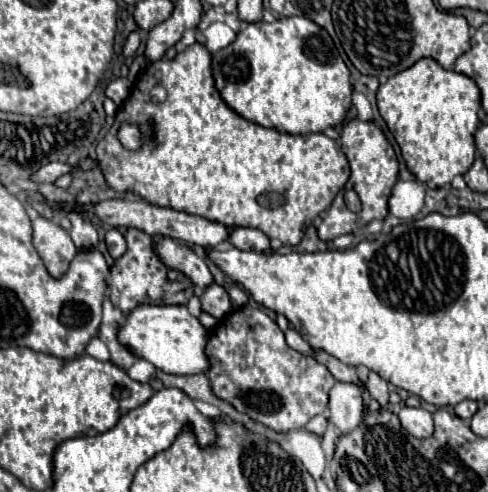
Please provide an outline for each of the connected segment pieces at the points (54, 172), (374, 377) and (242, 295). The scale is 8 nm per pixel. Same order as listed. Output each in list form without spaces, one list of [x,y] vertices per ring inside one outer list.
[[[58,161],[48,162],[31,175],[31,179],[38,183],[54,183],[62,175],[69,174],[73,168]]]
[[[369,372],[367,390],[369,390],[371,398],[375,398],[381,406],[387,406],[387,402],[389,402],[389,388],[387,388],[387,382],[377,372]]]
[[[231,286],[229,296],[231,296],[231,302],[233,302],[233,308],[243,308],[249,302],[247,292],[243,288],[239,288],[239,286]]]

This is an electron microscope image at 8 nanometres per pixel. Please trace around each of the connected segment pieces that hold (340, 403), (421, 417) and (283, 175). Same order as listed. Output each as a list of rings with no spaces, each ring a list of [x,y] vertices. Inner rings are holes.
[[[337,382],[329,392],[329,420],[343,432],[353,432],[361,424],[363,396],[355,384]]]
[[[403,406],[399,412],[401,426],[415,438],[429,438],[433,434],[433,414],[423,408]]]
[[[199,42],[179,52],[173,60],[163,58],[145,68],[143,82],[137,84],[137,90],[133,90],[127,102],[119,108],[115,124],[97,144],[97,160],[107,184],[117,192],[133,190],[151,204],[197,214],[225,226],[259,228],[271,240],[279,240],[287,246],[301,242],[313,218],[331,206],[337,192],[349,180],[349,164],[343,150],[325,134],[281,134],[277,130],[253,124],[233,112],[215,88],[211,52]],[[155,84],[161,84],[167,90],[167,100],[161,104],[153,104],[149,92],[143,96],[143,88],[153,88]],[[123,122],[133,122],[141,130],[143,146],[139,150],[127,150],[121,146],[117,130]]]

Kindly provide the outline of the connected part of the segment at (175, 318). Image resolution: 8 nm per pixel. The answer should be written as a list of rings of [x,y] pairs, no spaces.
[[[137,306],[125,316],[119,340],[167,374],[201,374],[209,370],[209,358],[205,354],[209,332],[189,314],[187,306]]]

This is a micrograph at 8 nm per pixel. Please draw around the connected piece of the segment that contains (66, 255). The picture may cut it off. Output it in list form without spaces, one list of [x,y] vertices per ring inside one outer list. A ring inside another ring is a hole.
[[[43,216],[33,222],[33,246],[37,248],[49,274],[55,278],[67,272],[69,260],[73,260],[73,256],[77,254],[69,232]]]

